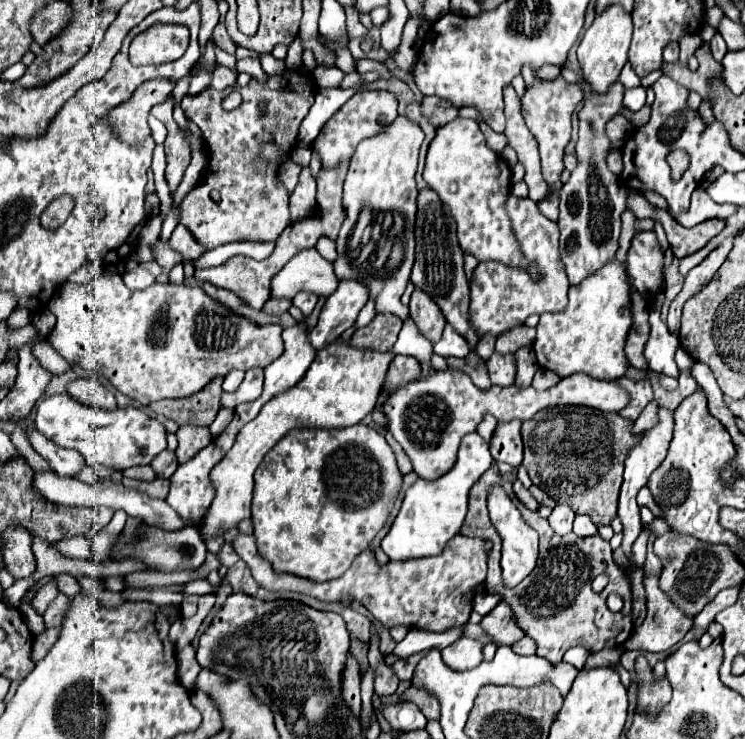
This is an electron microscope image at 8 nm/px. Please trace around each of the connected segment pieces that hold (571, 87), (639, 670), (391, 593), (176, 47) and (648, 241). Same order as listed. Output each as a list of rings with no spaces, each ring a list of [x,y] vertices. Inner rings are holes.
[[[561,76],[557,80],[545,82],[545,80],[535,80],[535,84],[531,88],[527,88],[525,96],[523,96],[523,114],[525,114],[525,124],[529,126],[529,130],[533,132],[533,136],[539,142],[539,154],[541,154],[541,170],[543,170],[543,178],[549,184],[549,196],[543,198],[537,206],[539,210],[549,218],[549,220],[557,220],[557,204],[559,204],[559,194],[563,188],[561,182],[561,174],[565,170],[563,166],[563,150],[569,144],[571,138],[571,114],[577,106],[577,102],[581,100],[583,92],[579,90],[579,86],[575,84],[567,84]]]
[[[639,656],[635,660],[635,674],[639,684],[637,710],[645,714],[657,714],[671,700],[671,684],[667,676],[657,678],[645,656]]]
[[[239,534],[233,542],[233,548],[247,562],[247,566],[253,572],[253,578],[269,590],[303,592],[307,596],[315,596],[325,602],[355,598],[363,602],[363,606],[373,614],[373,618],[385,624],[387,628],[407,626],[429,632],[445,632],[455,626],[463,626],[469,620],[473,586],[485,580],[491,542],[483,538],[469,538],[457,534],[449,540],[449,546],[445,546],[443,556],[389,562],[385,566],[379,566],[375,556],[369,550],[365,550],[353,560],[353,564],[343,576],[327,582],[315,582],[309,578],[277,572],[265,558],[261,558],[255,536]]]
[[[157,24],[137,34],[129,46],[133,64],[157,64],[177,60],[189,46],[189,28],[183,24]]]
[[[653,230],[635,232],[627,252],[627,274],[647,302],[663,288],[663,252]]]

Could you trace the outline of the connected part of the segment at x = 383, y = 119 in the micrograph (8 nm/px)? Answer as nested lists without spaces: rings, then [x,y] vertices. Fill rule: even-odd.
[[[363,90],[357,92],[349,98],[349,102],[345,102],[321,128],[319,136],[313,142],[315,152],[321,158],[323,170],[333,170],[337,168],[343,160],[349,160],[357,148],[357,144],[369,136],[377,136],[381,132],[385,132],[385,128],[397,118],[397,98],[395,94],[387,92],[387,90]]]

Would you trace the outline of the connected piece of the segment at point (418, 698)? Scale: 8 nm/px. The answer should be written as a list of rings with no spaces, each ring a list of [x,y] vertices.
[[[411,686],[401,694],[401,702],[409,702],[409,700],[419,706],[419,710],[425,714],[427,720],[439,720],[439,702],[429,692]]]

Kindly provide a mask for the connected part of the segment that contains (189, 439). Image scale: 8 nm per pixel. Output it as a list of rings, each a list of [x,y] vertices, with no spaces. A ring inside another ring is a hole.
[[[181,426],[177,430],[179,436],[179,446],[175,450],[179,462],[189,460],[193,454],[197,454],[197,450],[201,450],[205,444],[211,442],[211,434],[209,434],[209,426]]]

